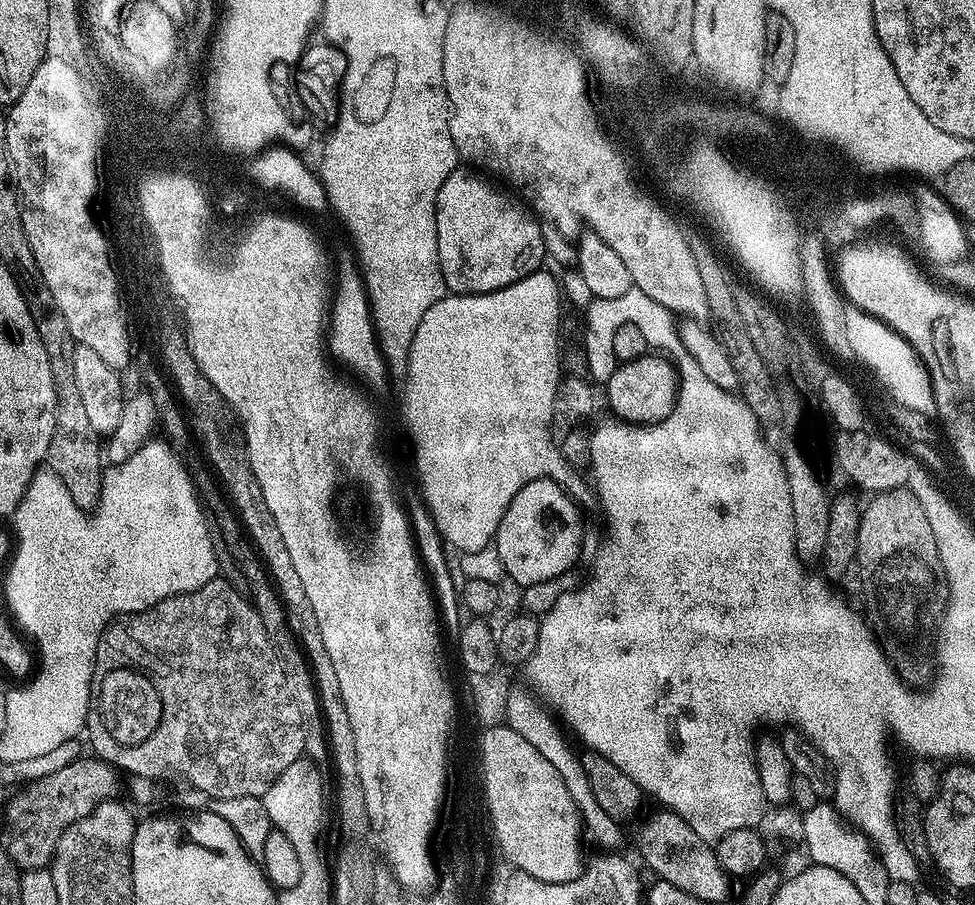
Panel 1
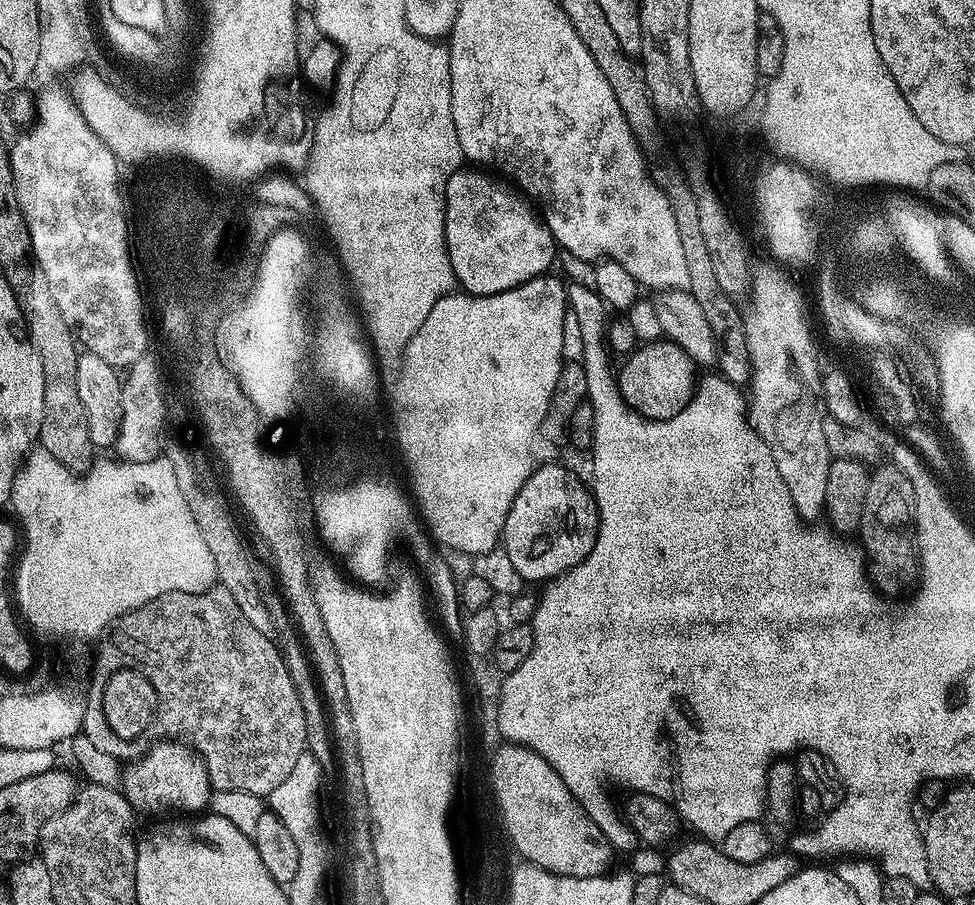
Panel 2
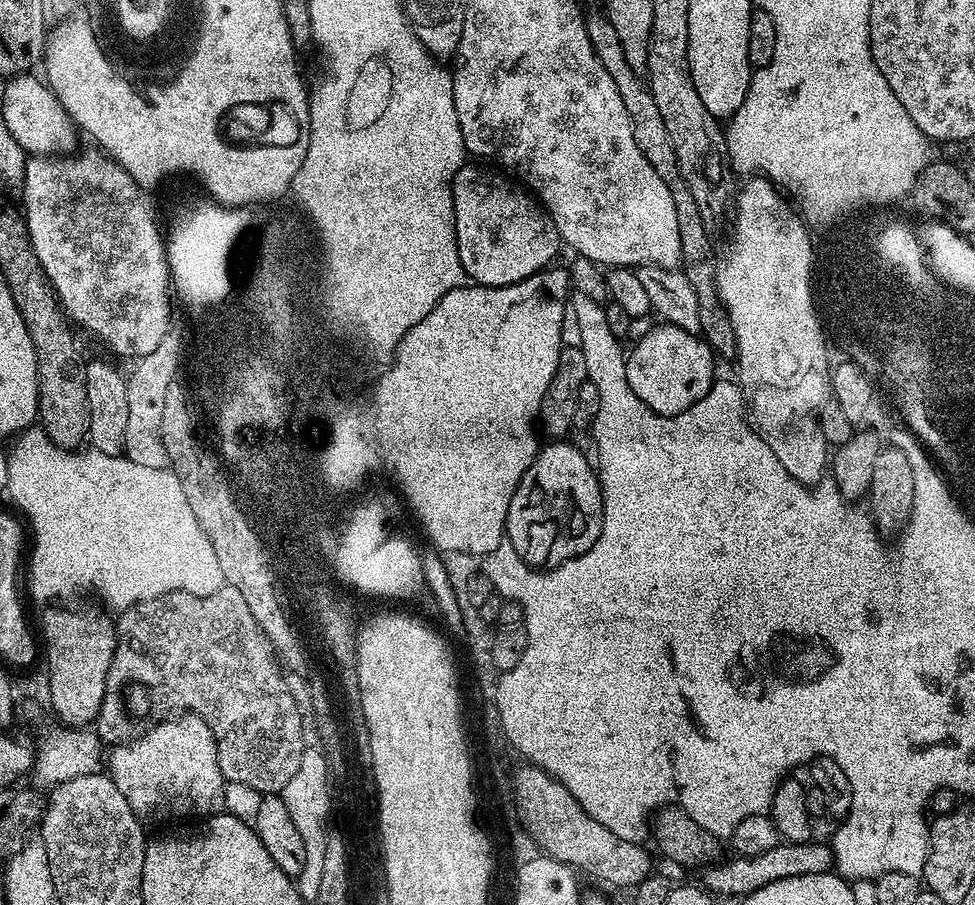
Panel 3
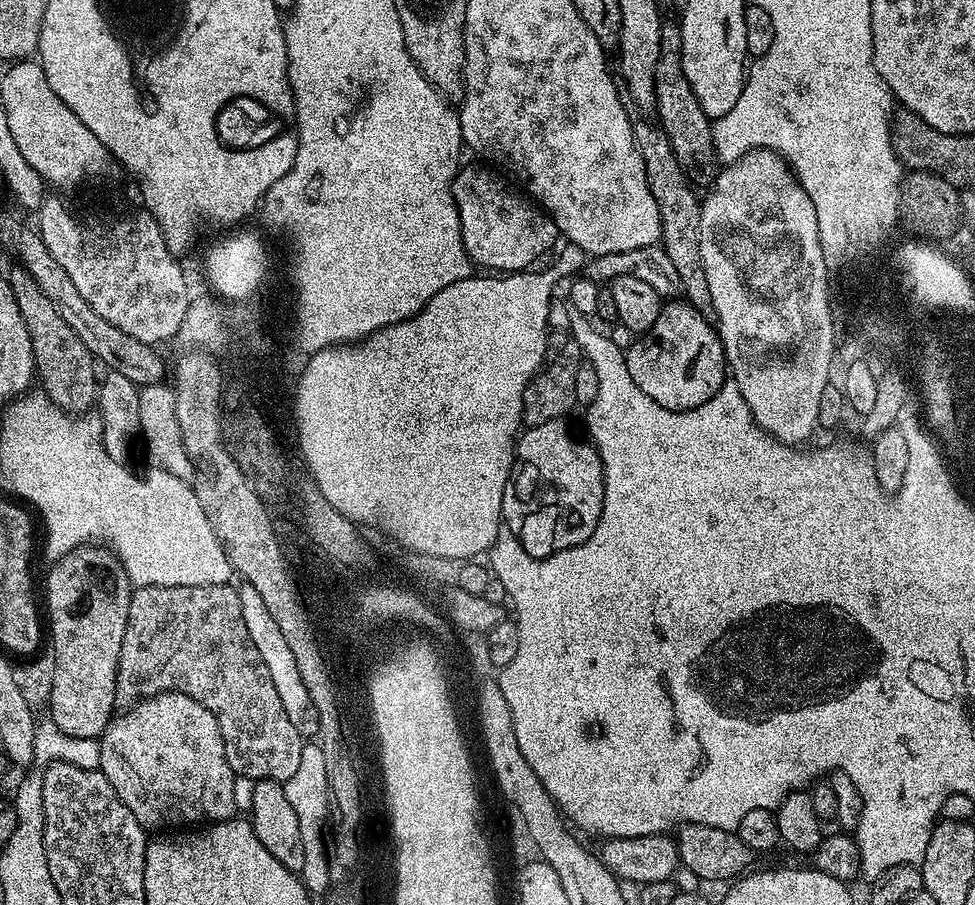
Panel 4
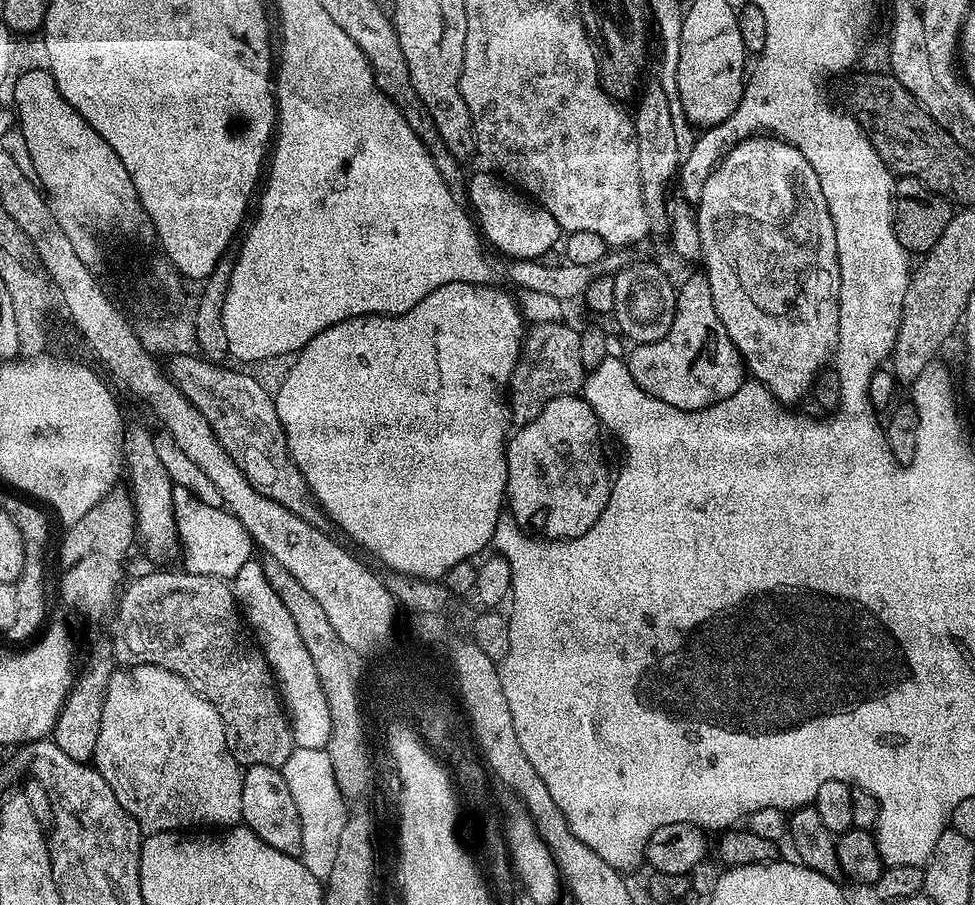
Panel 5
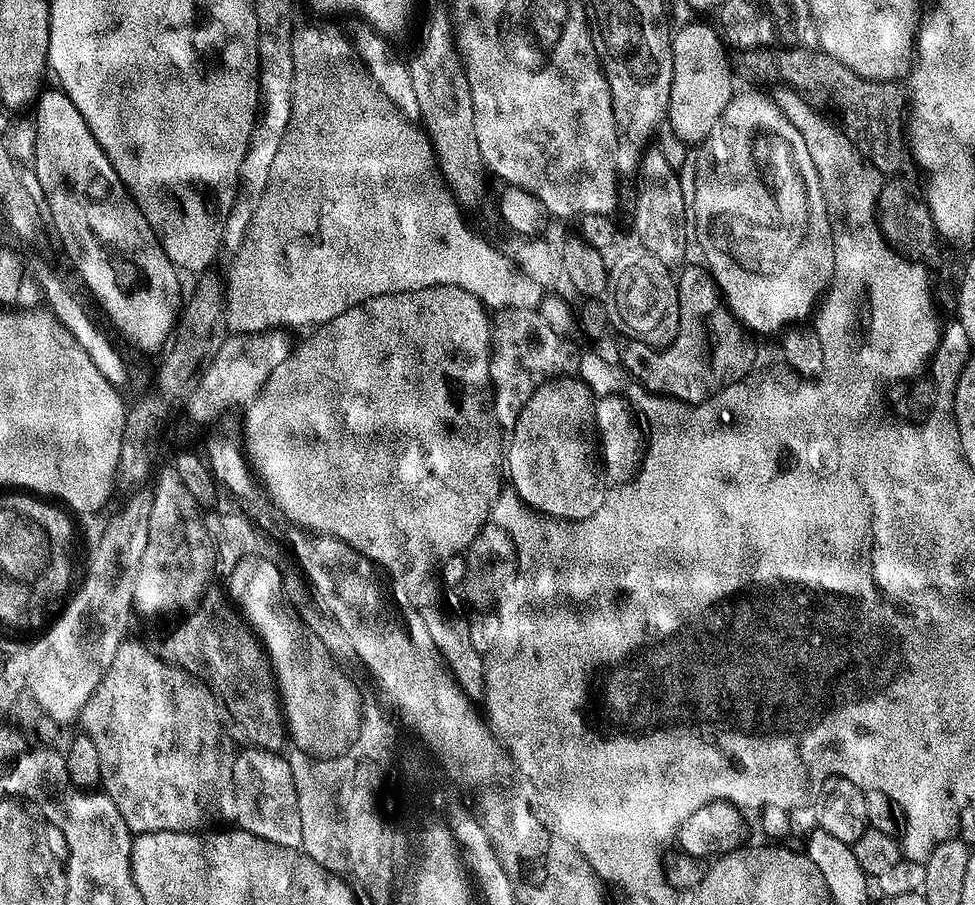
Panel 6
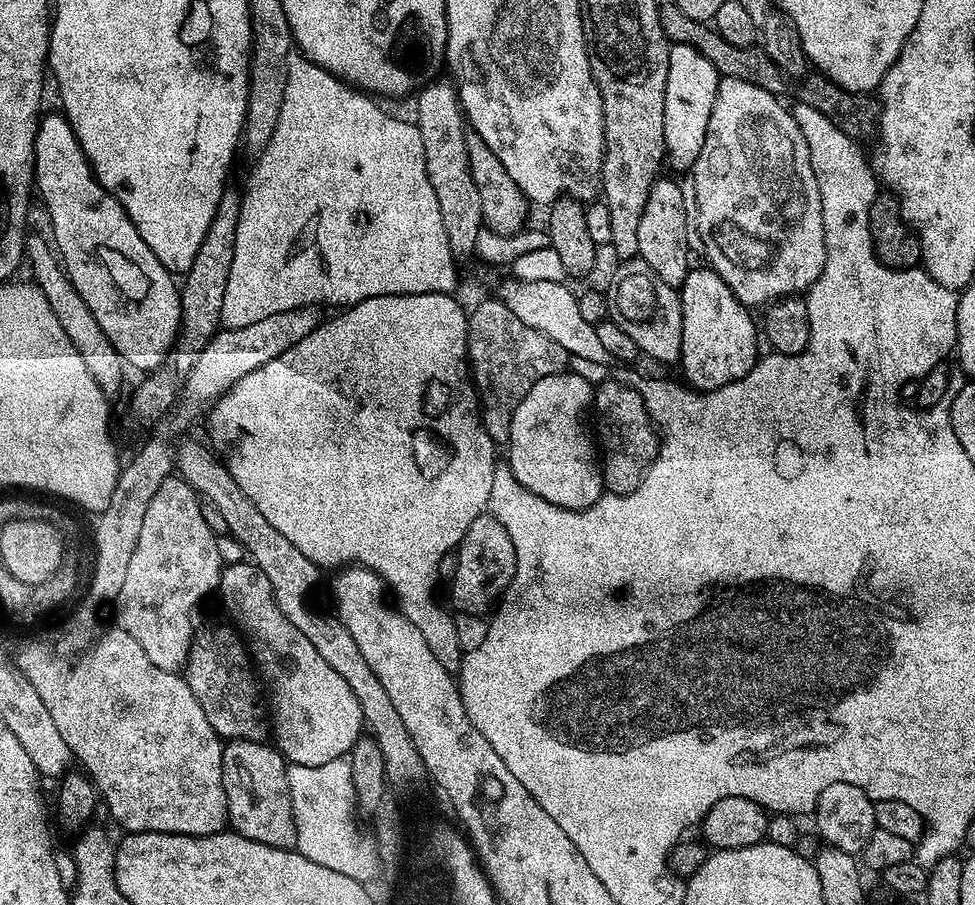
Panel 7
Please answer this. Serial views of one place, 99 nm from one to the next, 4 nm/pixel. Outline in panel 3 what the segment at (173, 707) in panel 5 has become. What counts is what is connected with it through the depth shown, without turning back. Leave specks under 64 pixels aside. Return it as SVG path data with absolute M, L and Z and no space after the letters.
M176 714L173 720L164 720L154 725L149 732L142 732L132 738L137 740L129 744L117 743L117 748L106 756L107 775L111 776L114 786L122 790L122 798L130 802L130 810L134 810L134 814L145 821L168 820L171 816L207 818L219 813L223 809L220 807L224 804L226 781L218 766L218 746L210 726L206 726L206 722L197 716Z

